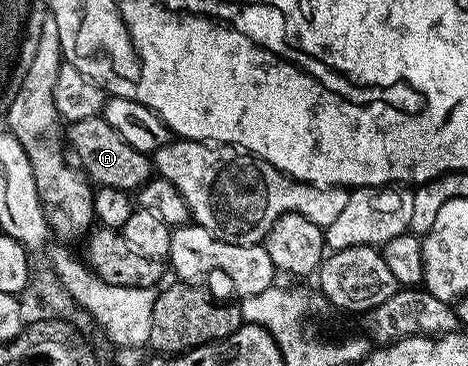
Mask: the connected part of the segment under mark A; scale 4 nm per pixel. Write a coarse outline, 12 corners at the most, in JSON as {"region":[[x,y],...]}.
{"region":[[102,115],[66,129],[92,185],[134,193],[152,157]]}

